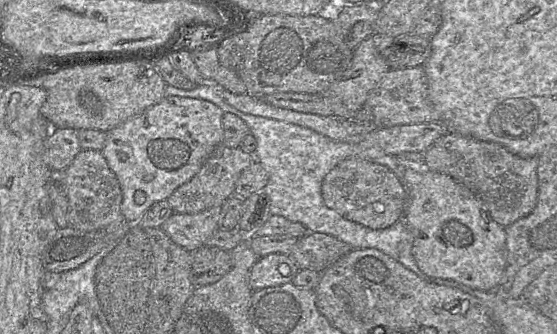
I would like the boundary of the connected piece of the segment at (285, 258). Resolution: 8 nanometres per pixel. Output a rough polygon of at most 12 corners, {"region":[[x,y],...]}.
{"region":[[289,254],[253,265],[255,291],[290,283],[299,270]]}

